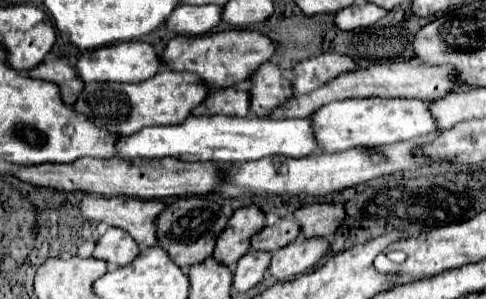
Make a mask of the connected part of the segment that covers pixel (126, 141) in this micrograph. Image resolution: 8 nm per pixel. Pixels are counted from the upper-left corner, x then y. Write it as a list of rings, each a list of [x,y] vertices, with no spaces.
[[[188,116],[178,126],[150,126],[132,136],[122,136],[116,142],[120,158],[162,158],[176,156],[192,162],[250,162],[266,156],[294,156],[304,158],[318,152],[316,134],[310,118],[288,118],[288,120],[262,120],[256,116]]]

